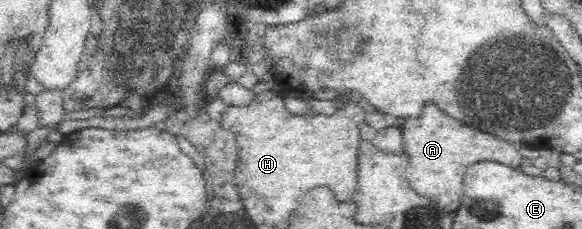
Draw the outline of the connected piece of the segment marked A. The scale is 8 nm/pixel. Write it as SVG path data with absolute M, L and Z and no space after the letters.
M433 103L425 105L422 115L408 117L401 125L402 150L410 155L406 176L410 186L420 195L436 203L444 212L455 213L463 200L463 176L467 168L482 162L494 162L520 169L522 154L517 146L504 142L480 130L450 120Z

